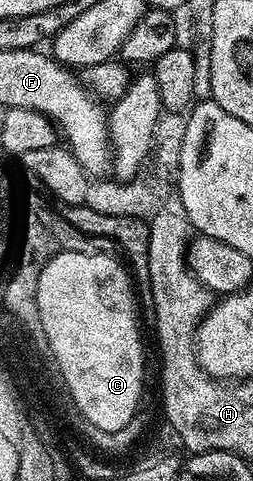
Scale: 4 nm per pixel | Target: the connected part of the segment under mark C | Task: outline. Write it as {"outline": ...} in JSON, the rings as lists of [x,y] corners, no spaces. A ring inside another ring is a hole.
{"outline":[[[58,250],[40,271],[36,302],[48,346],[64,358],[66,377],[75,387],[82,409],[102,428],[122,428],[135,419],[134,407],[142,400],[142,336],[138,333],[140,312],[127,265],[104,252],[72,253]]]}

